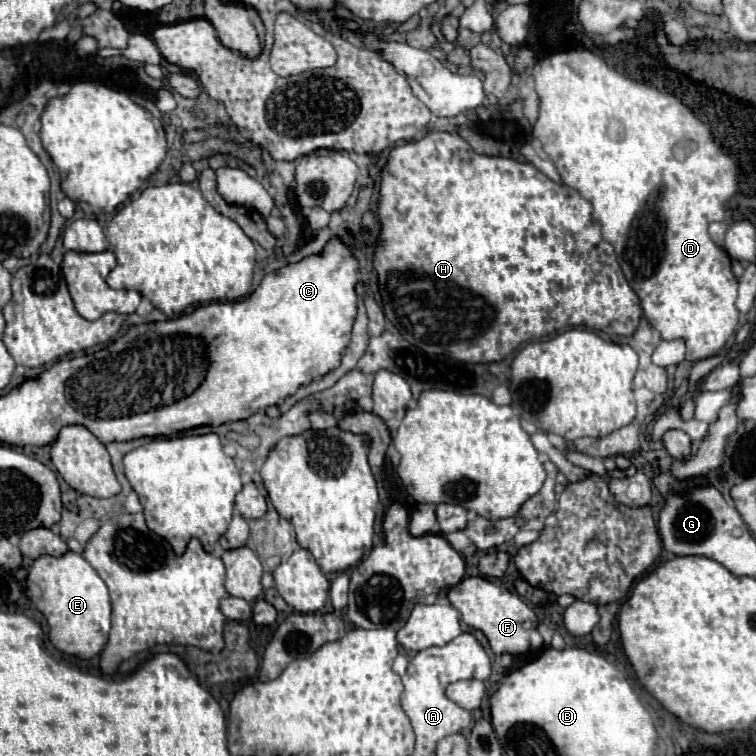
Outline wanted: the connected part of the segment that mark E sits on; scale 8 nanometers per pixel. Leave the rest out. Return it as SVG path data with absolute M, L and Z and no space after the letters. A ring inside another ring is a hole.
M67 551L61 557L37 557L29 567L27 587L29 599L47 617L51 629L49 639L59 651L81 659L91 659L101 653L111 629L111 601L107 585L83 555ZM35 585L41 589L41 597L35 595Z

